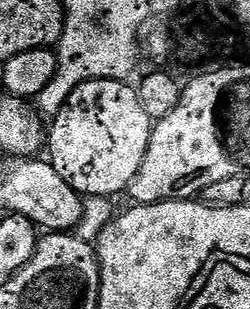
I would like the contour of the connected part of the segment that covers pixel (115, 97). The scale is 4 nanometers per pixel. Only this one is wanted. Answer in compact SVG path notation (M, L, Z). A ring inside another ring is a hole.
M86 81L78 86L74 95L66 99L58 115L51 118L50 128L46 133L47 160L54 171L58 171L58 175L62 175L62 179L66 179L66 183L70 183L70 187L74 187L74 191L78 191L85 199L123 194L134 175L138 175L142 159L146 159L154 122L142 107L139 92L130 86L131 84L123 81Z

